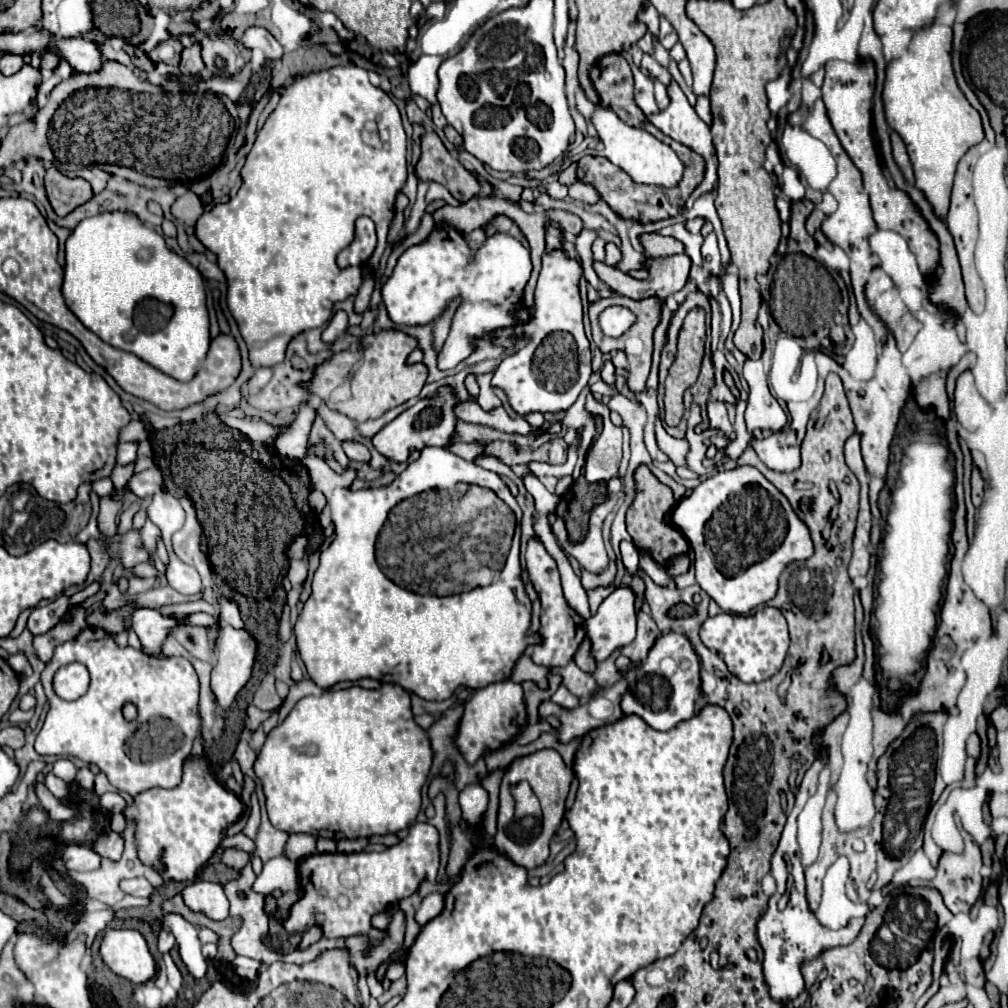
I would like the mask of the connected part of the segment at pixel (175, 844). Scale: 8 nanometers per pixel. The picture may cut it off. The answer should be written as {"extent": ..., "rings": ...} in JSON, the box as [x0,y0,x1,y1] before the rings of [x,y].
{"extent":[124,754,240,882],"rings":[[[194,754],[184,762],[180,786],[172,790],[146,790],[134,796],[132,804],[124,808],[126,820],[136,820],[136,843],[141,862],[152,866],[162,878],[174,882],[188,882],[198,876],[202,866],[216,854],[224,830],[234,824],[240,814],[240,798],[212,776],[208,760]]]}

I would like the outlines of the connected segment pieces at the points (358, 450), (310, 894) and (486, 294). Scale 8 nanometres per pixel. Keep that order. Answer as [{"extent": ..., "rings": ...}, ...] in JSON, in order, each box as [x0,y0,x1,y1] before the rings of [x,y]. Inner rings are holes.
[{"extent":[342,440,370,462],"rings":[[[344,440],[344,442],[342,442],[342,448],[344,448],[346,456],[352,458],[352,460],[362,460],[362,462],[368,462],[368,460],[370,460],[370,450],[368,450],[362,442]]]},{"extent":[284,824,440,942],"rings":[[[412,824],[410,832],[398,844],[384,852],[356,852],[356,854],[320,854],[322,864],[302,884],[304,898],[290,910],[290,918],[284,922],[288,932],[306,932],[312,924],[320,924],[324,938],[348,938],[352,934],[368,934],[374,942],[384,934],[372,928],[370,918],[384,912],[388,906],[396,906],[402,898],[414,894],[422,880],[436,880],[440,868],[438,832],[430,824]],[[318,890],[326,890],[324,896]]]},{"extent":[380,222,530,370],"rings":[[[440,222],[424,242],[410,246],[398,258],[392,278],[382,284],[380,292],[390,320],[402,326],[426,326],[440,318],[452,300],[462,300],[438,360],[440,370],[450,370],[474,352],[476,338],[490,338],[494,330],[520,324],[516,312],[522,310],[522,296],[530,274],[530,248],[514,236],[494,232],[474,252],[466,234],[458,232],[448,222]]]}]

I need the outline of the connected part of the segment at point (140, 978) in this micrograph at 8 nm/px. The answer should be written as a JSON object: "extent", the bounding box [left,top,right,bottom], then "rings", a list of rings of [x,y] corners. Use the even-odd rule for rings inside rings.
{"extent":[100,930,156,984],"rings":[[[106,930],[100,956],[114,974],[134,984],[144,984],[156,976],[156,960],[138,930]]]}

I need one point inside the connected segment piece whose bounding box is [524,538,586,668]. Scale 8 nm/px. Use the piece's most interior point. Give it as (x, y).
(562, 635)

